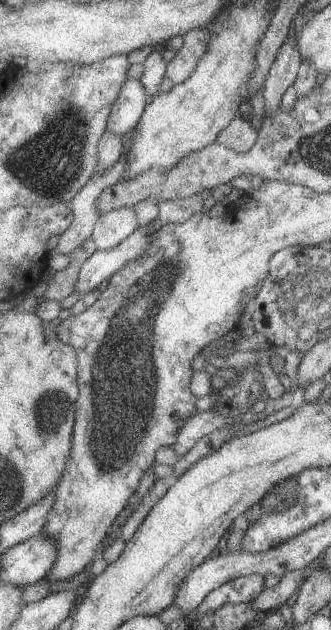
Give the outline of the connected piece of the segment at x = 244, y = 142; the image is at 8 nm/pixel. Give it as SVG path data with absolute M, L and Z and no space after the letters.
M235 117L219 134L216 142L236 153L246 153L256 143L258 130L250 121Z

